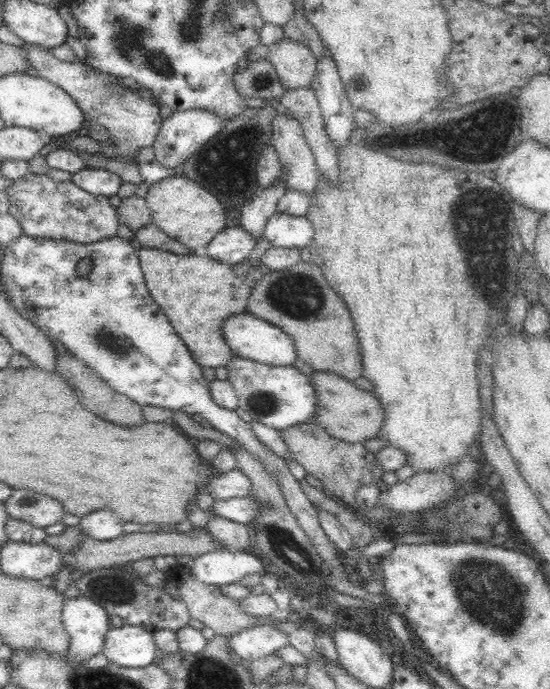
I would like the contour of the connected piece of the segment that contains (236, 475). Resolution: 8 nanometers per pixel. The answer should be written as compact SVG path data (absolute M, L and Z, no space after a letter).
M232 469L225 473L216 474L210 480L207 492L214 499L228 500L229 498L248 496L250 488L248 475L238 469Z

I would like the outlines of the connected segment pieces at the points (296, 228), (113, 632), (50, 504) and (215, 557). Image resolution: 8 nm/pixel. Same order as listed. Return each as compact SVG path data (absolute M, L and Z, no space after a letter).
M275 211L267 218L263 238L274 247L302 249L309 247L314 231L305 216L294 216Z
M128 623L108 630L102 644L102 654L112 664L130 668L144 668L156 662L156 649L153 632Z
M13 489L3 503L8 516L22 519L37 528L45 529L61 522L66 513L62 504L54 498L28 489Z
M214 549L194 557L190 569L200 582L224 586L238 583L248 574L263 573L263 566L258 556L246 550Z

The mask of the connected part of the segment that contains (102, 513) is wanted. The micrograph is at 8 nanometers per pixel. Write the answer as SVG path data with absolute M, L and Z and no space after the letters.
M108 509L94 510L80 517L78 528L87 537L98 540L114 539L123 535L124 521Z

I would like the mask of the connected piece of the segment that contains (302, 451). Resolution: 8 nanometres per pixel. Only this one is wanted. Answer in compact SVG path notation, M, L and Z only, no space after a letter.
M302 422L298 426L292 426L292 428L280 431L280 434L286 441L293 460L302 465L307 474L318 478L328 493L340 499L341 502L348 504L350 508L358 508L355 492L361 486L374 484L383 490L389 488L389 485L384 483L382 479L384 469L380 467L380 463L375 464L373 460L374 454L367 450L361 442L349 443L334 438L316 422Z

